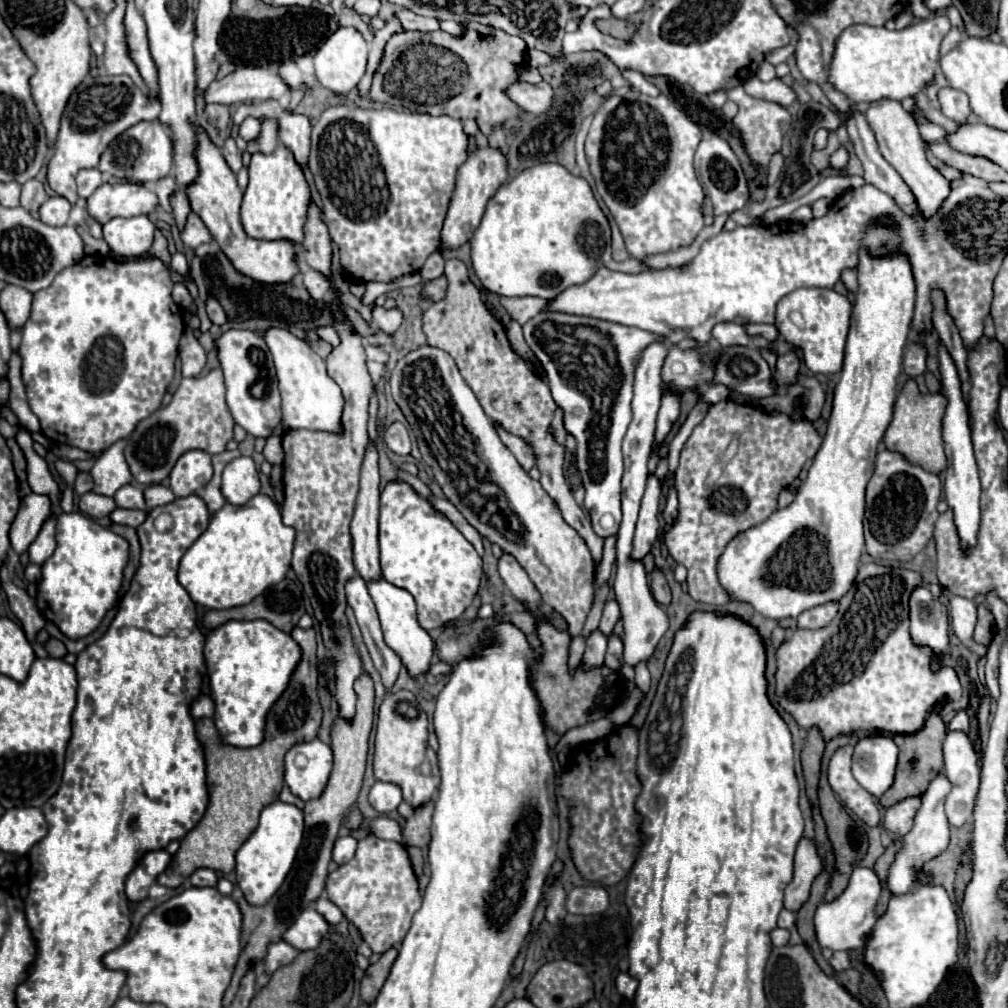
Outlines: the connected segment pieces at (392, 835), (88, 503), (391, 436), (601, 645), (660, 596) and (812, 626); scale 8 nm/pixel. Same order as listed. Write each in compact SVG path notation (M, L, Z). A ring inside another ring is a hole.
M380 816L380 818L376 818L376 820L370 820L370 822L366 822L366 828L370 830L370 832L374 832L378 838L382 838L382 840L394 840L394 842L400 842L400 844L404 844L404 832L402 832L402 826L396 822L396 820L392 820L392 818L388 818L388 816Z
M86 492L84 496L80 496L78 508L80 508L82 514L86 514L90 518L104 520L116 508L116 502L108 496L102 496L102 494L96 494L96 492Z
M394 422L384 430L384 442L396 454L410 454L410 434L400 422Z
M594 630L588 636L588 646L586 646L586 652L584 652L584 658L582 658L584 666L592 668L592 666L598 666L598 664L604 664L606 650L608 650L608 636L602 630Z
M660 570L652 572L650 588L652 588L652 596L656 598L658 604L662 604L662 606L670 604L670 588L668 588L668 582L666 582L666 578L664 578L664 574Z
M822 604L818 608L806 610L798 616L798 628L808 628L808 630L816 630L816 628L826 628L834 616L838 612L838 604Z

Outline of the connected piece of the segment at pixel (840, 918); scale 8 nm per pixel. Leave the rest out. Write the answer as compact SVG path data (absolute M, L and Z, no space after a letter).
M856 866L850 876L848 888L834 902L822 902L816 910L814 926L816 926L818 944L822 948L830 948L834 952L862 948L878 920L878 916L874 912L878 898L880 898L880 880L878 880L876 872L872 868Z

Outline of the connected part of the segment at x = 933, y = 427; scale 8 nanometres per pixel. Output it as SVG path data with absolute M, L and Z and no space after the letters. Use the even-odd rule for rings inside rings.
M908 380L904 390L898 394L894 418L884 434L886 448L894 448L902 452L912 464L920 464L928 472L940 474L948 468L948 460L944 454L944 440L942 440L942 418L948 406L946 396L938 394L920 394L914 380Z

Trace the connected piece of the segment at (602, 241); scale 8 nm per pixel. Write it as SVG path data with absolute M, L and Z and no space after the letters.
M538 164L538 168L528 168L504 184L488 202L470 244L476 276L486 290L498 296L538 296L550 300L568 286L586 282L598 266L606 266L612 260L610 226L590 184L560 164Z

